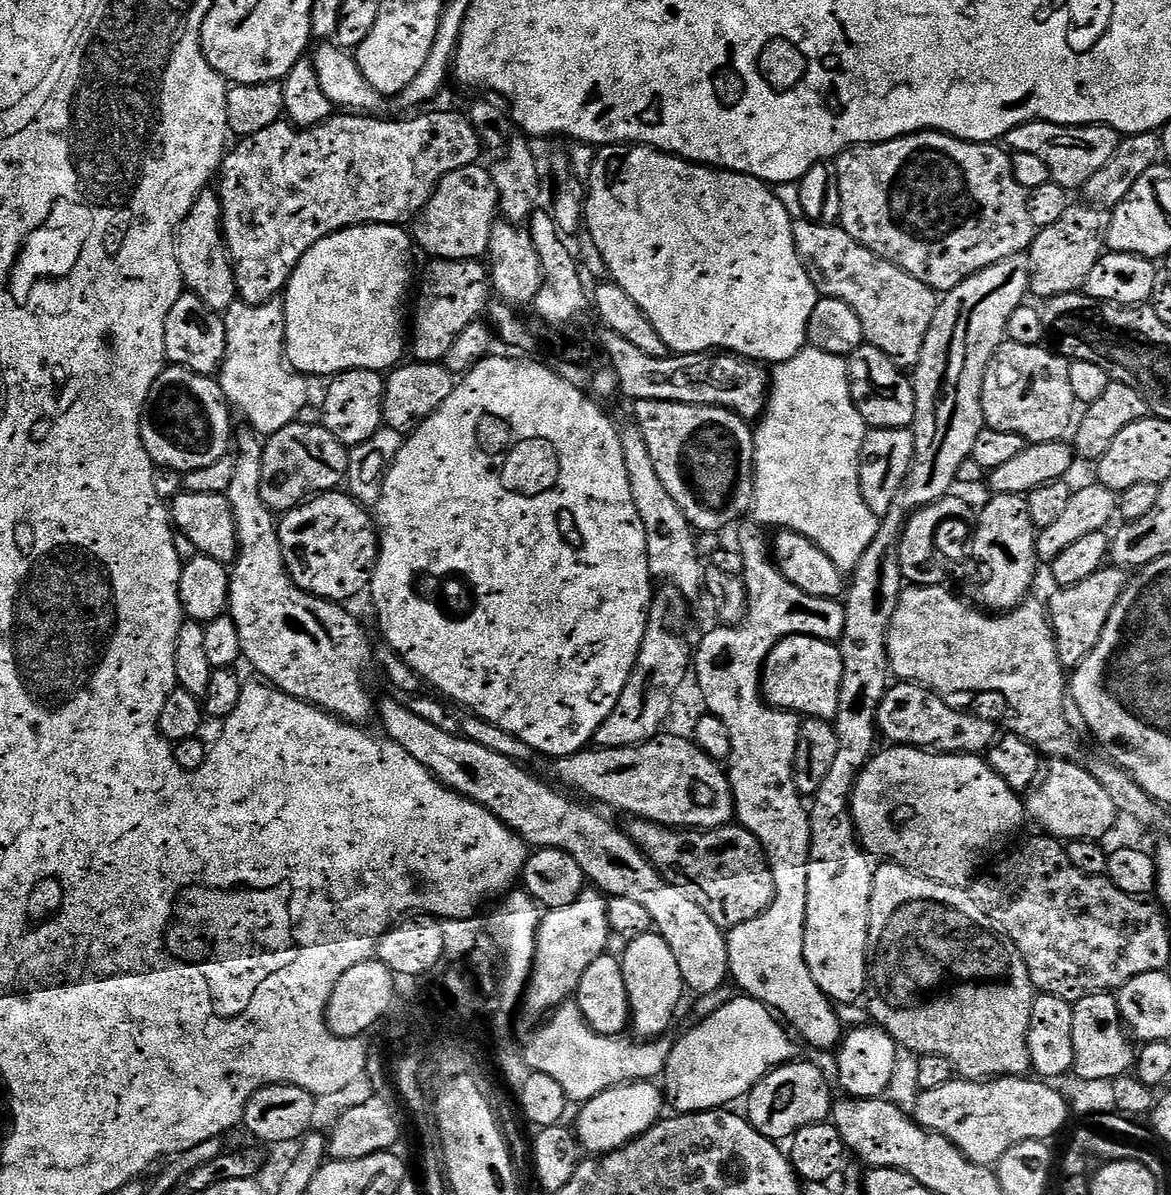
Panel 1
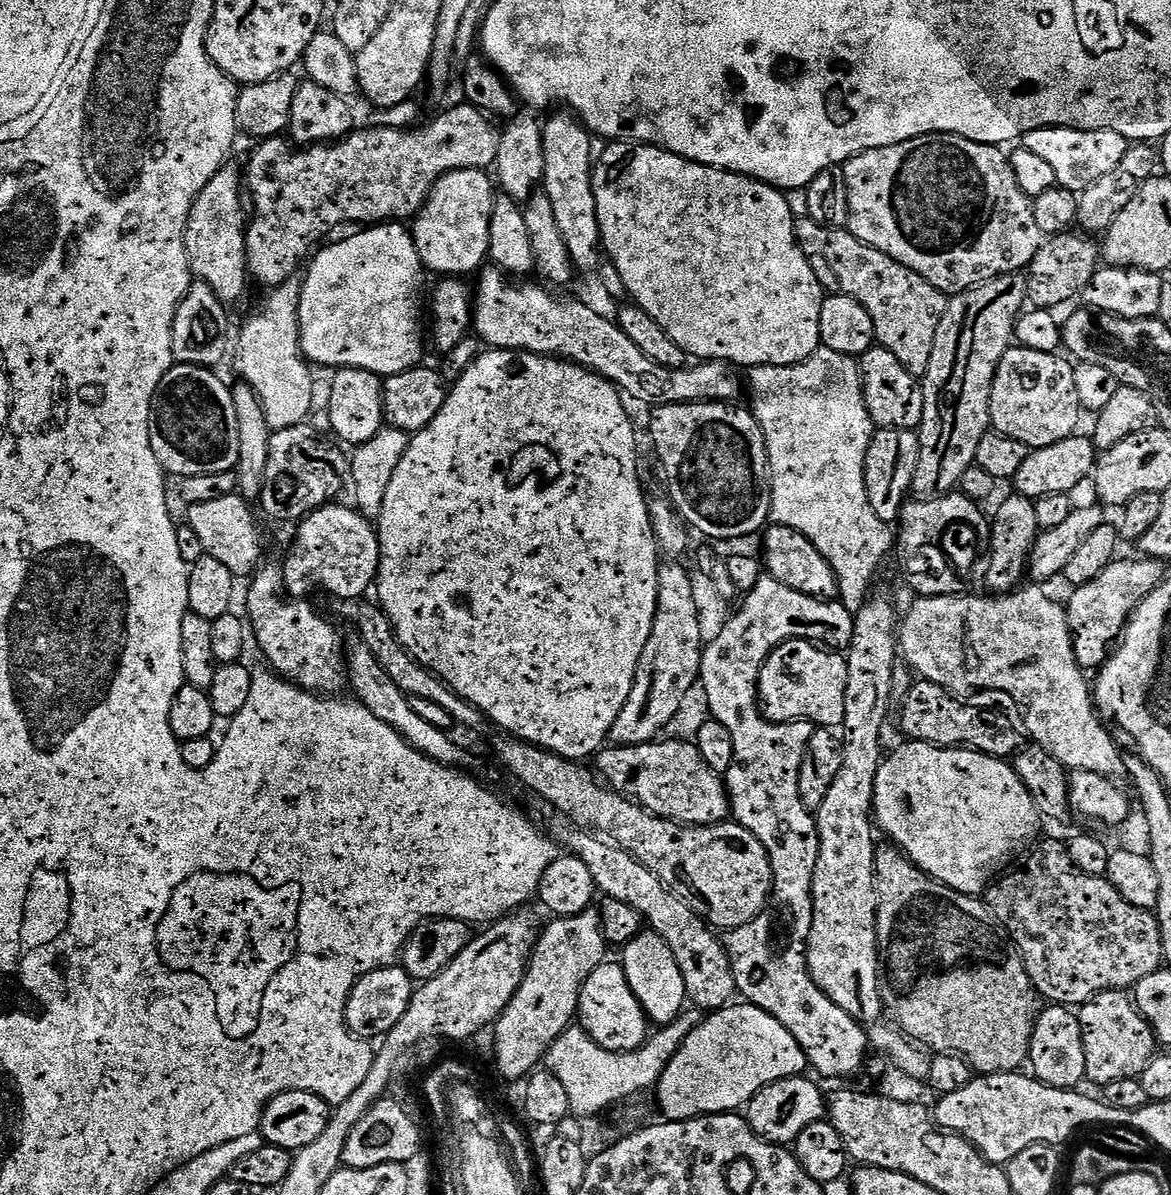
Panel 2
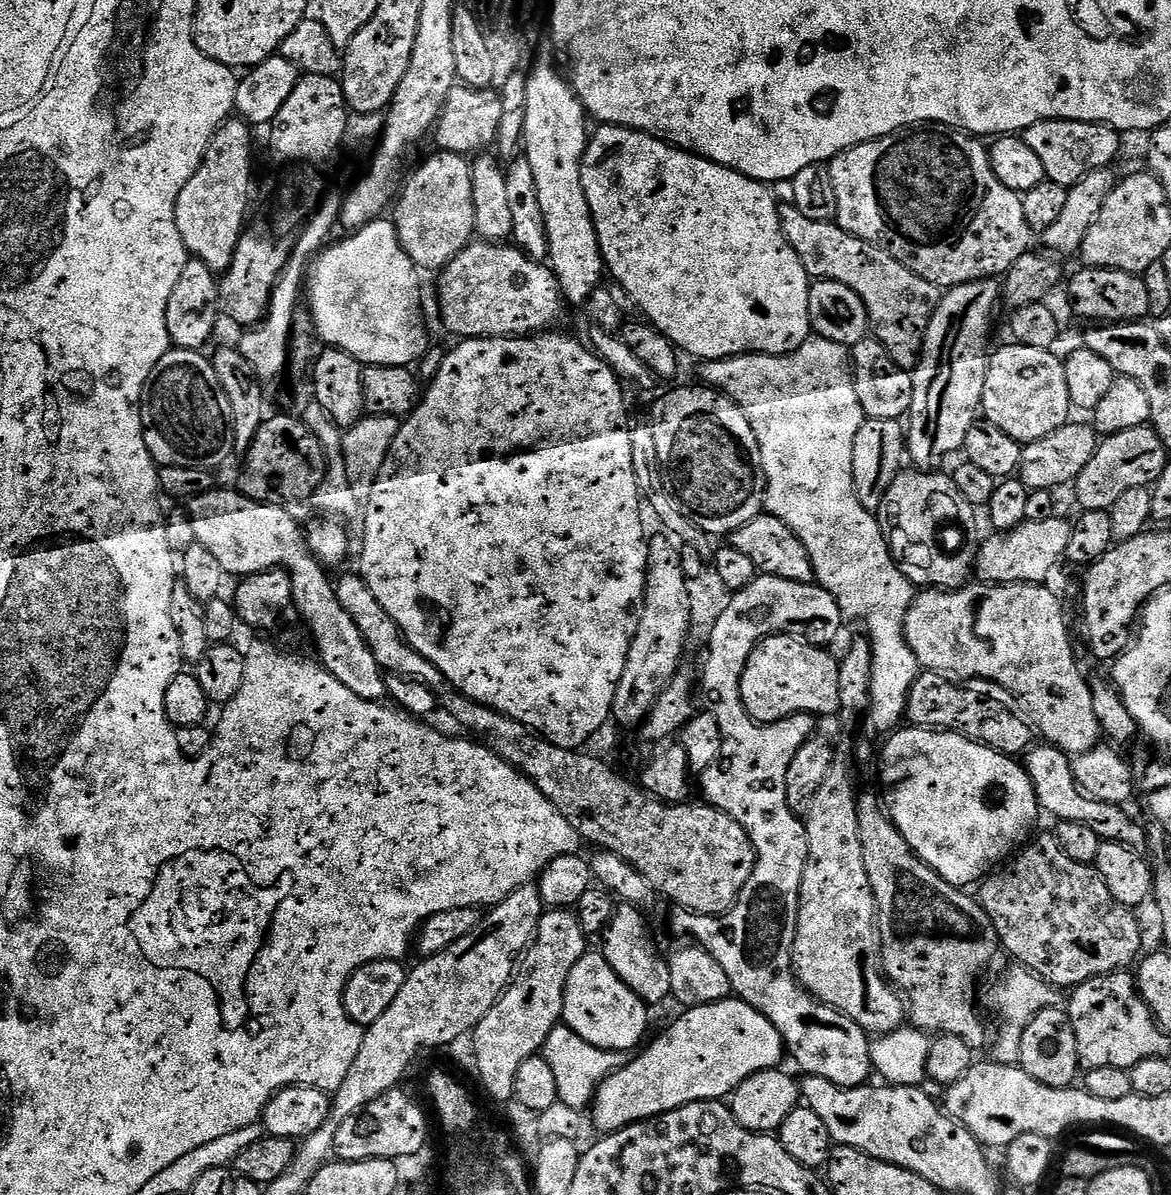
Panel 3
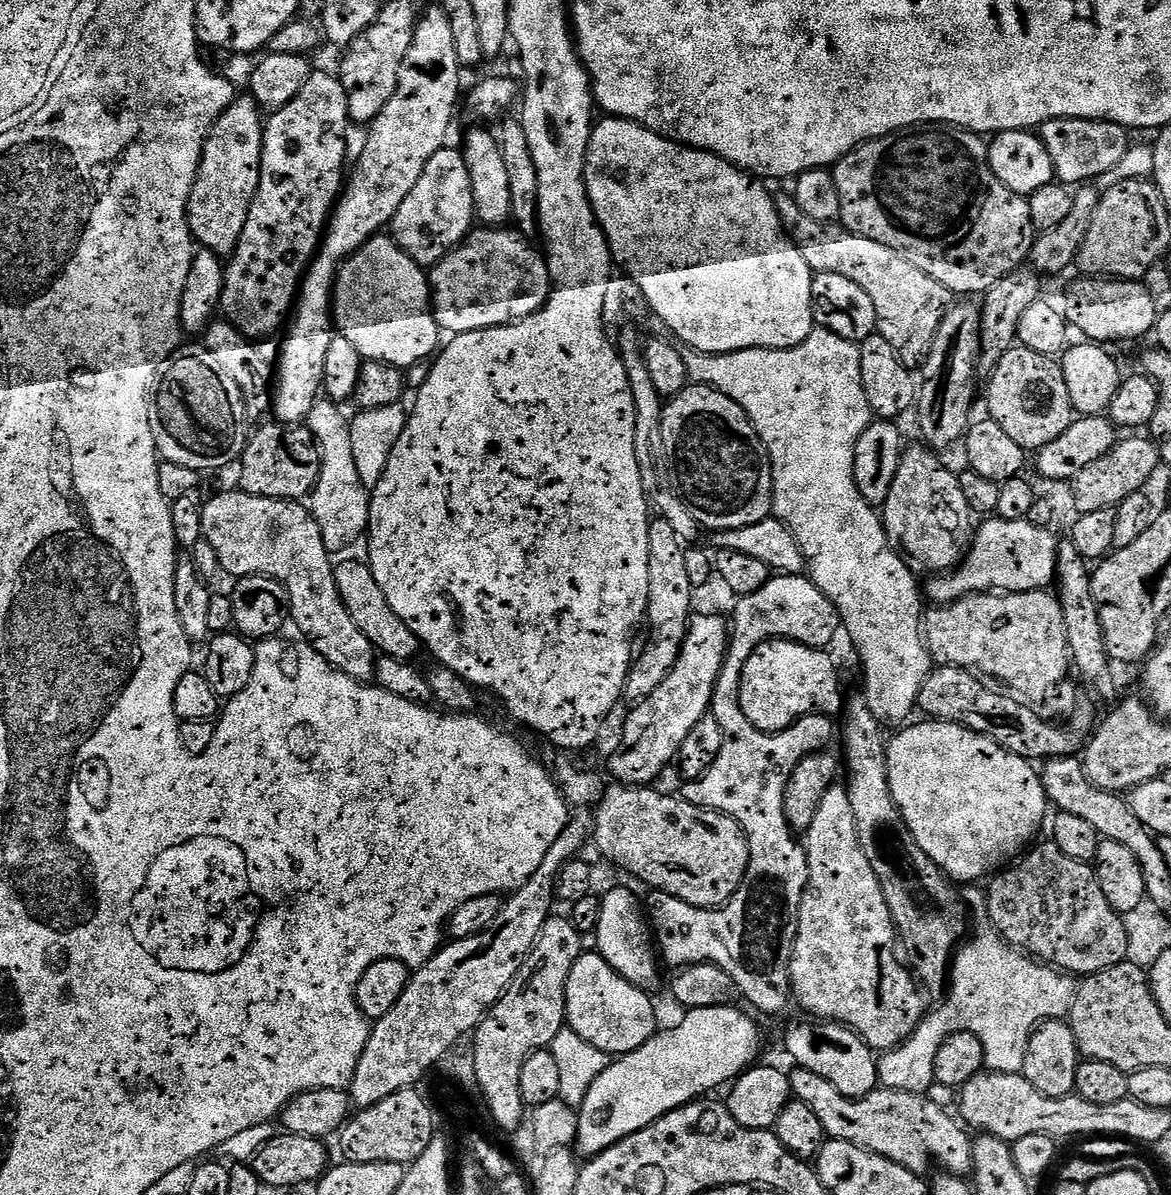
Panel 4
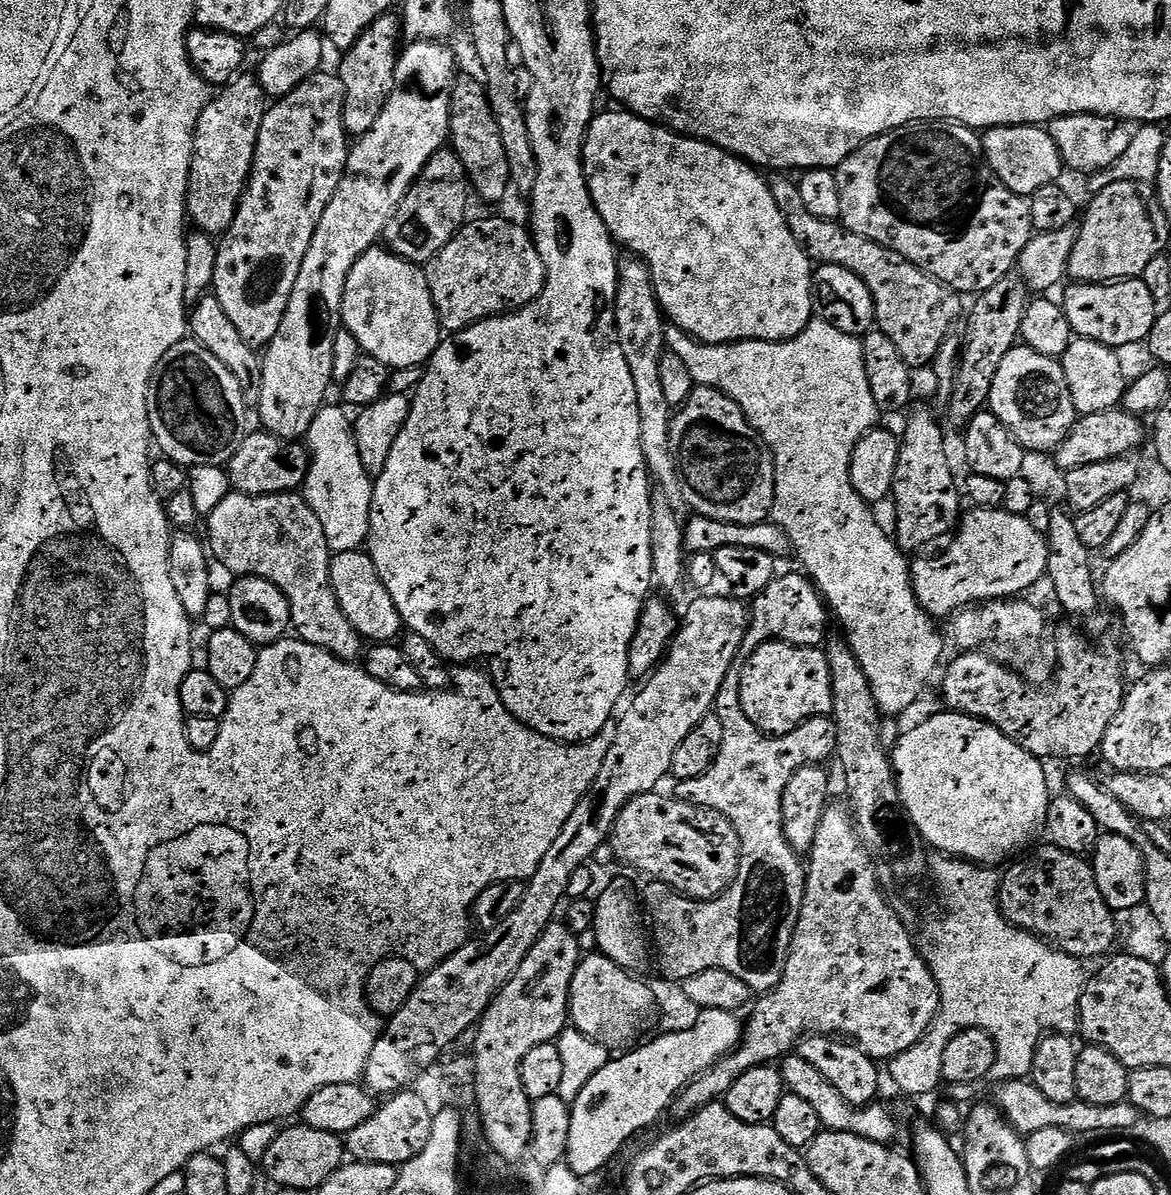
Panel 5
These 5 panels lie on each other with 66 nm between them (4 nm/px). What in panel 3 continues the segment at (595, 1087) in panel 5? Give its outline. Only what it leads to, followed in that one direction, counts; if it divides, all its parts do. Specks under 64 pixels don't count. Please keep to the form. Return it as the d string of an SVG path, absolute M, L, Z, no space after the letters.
M739 998L719 1000L706 1006L687 1009L680 1020L664 1030L652 1045L649 1043L639 1053L641 1056L637 1060L618 1068L596 1089L590 1105L590 1115L597 1133L621 1132L623 1128L632 1124L651 1122L694 1102L723 1101L731 1097L736 1087L746 1082L746 1078L775 1069L779 1065L776 1063L786 1056L784 1039L780 1037L776 1027L761 1012L754 1010L745 1000Z

